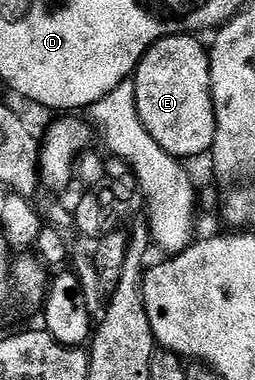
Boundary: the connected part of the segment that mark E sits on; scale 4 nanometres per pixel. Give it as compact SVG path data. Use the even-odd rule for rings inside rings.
M188 32L170 34L160 38L144 54L144 59L136 66L136 111L150 136L168 154L181 160L189 160L195 154L207 155L214 144L216 135L216 113L212 103L212 81L210 80L210 54L199 42L199 37Z

